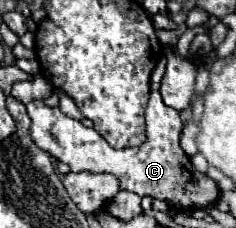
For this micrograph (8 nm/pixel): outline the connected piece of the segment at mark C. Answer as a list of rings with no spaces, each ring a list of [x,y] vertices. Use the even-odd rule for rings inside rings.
[[[160,62],[152,72],[152,92],[148,104],[148,140],[138,148],[112,148],[94,128],[86,128],[82,122],[66,116],[60,108],[46,106],[44,98],[32,100],[26,110],[32,120],[30,134],[38,148],[46,150],[56,160],[70,164],[72,172],[110,172],[120,178],[124,190],[136,192],[140,196],[164,198],[178,208],[206,208],[218,200],[218,186],[212,178],[200,174],[190,164],[190,158],[180,148],[180,116],[178,110],[166,106],[158,94],[158,84],[162,80],[166,64]]]

